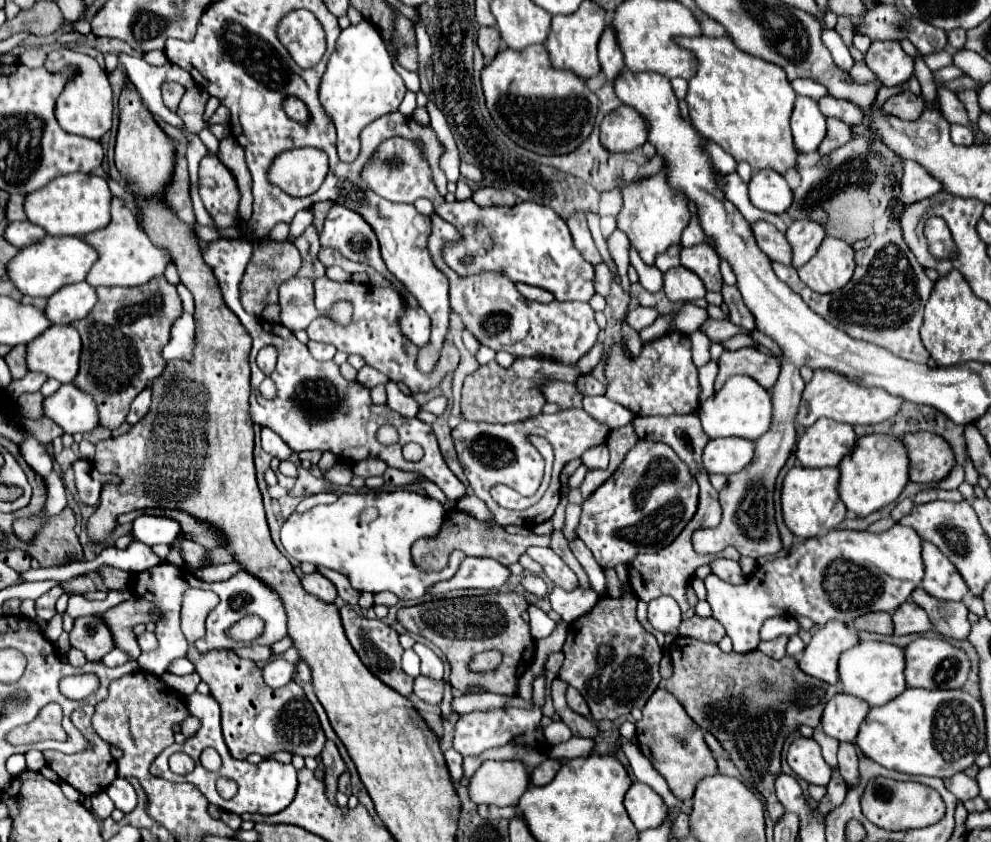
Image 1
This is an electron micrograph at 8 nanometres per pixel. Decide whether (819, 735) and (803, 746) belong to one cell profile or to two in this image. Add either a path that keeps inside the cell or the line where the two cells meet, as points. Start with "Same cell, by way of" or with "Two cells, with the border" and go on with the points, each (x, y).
Two cells, with the border (813, 736), (813, 738), (818, 742), (818, 745), (820, 745), (821, 747), (821, 752), (824, 761), (826, 761), (826, 763), (833, 769)

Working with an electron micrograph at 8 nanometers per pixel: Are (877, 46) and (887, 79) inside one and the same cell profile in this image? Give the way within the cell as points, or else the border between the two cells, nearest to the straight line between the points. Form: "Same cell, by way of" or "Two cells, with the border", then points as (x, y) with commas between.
Same cell, by way of (889, 62)

